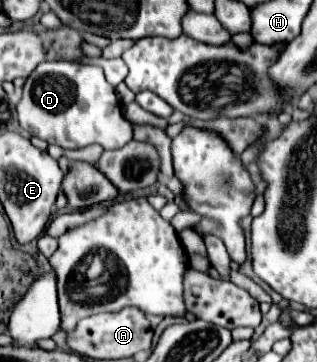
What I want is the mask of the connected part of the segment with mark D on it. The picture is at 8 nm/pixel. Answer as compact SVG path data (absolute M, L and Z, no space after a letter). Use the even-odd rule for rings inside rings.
M70 61L40 63L24 83L16 111L24 131L64 149L80 149L92 143L104 149L120 149L132 141L134 125L124 119L114 87L104 79L104 71L98 65L78 65Z

